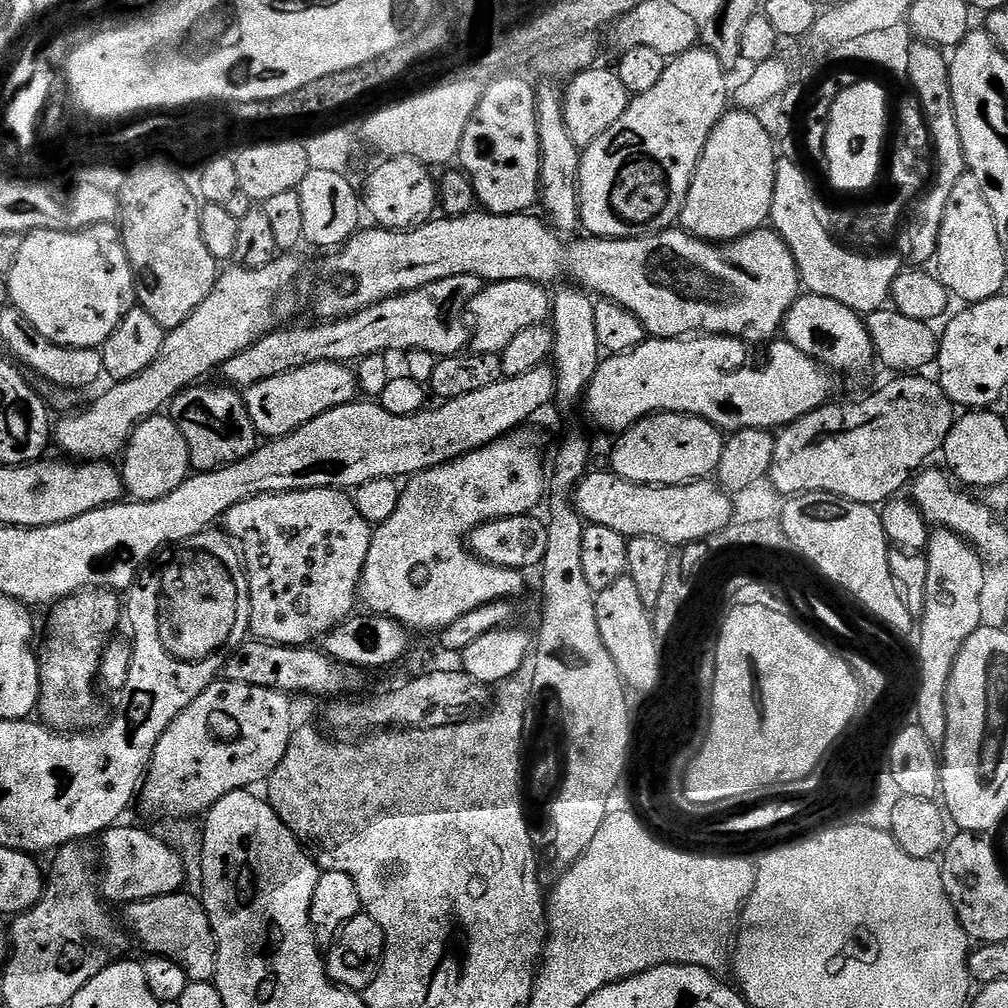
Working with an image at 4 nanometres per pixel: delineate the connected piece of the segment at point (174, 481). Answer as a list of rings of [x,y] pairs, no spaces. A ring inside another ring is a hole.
[[[157,414],[137,424],[132,429],[122,459],[122,484],[133,501],[166,498],[178,490],[193,471],[186,438],[182,438],[182,430],[178,430],[176,421],[168,414]]]

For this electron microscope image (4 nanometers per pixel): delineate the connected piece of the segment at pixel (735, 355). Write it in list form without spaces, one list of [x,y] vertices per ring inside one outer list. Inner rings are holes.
[[[696,334],[691,338],[675,340],[648,338],[634,350],[618,352],[601,359],[582,404],[583,407],[588,407],[589,418],[598,427],[619,434],[644,417],[654,416],[658,412],[701,416],[721,430],[780,430],[829,403],[831,396],[828,395],[832,392],[831,378],[833,379],[829,369],[819,364],[813,356],[807,356],[802,350],[798,350],[798,346],[794,346],[786,338],[769,343],[767,348],[768,353],[761,364],[748,364],[749,345],[735,336]]]

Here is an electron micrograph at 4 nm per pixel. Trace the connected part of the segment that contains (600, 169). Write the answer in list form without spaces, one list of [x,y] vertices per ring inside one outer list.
[[[697,46],[691,48],[686,54],[677,56],[667,61],[662,82],[650,90],[633,95],[628,101],[626,114],[606,130],[593,142],[589,148],[583,149],[580,157],[580,222],[583,231],[596,238],[611,238],[613,240],[625,240],[627,236],[652,236],[656,232],[665,232],[666,229],[673,227],[679,221],[680,211],[686,202],[686,194],[692,185],[692,179],[696,173],[698,162],[704,156],[704,147],[718,122],[724,117],[725,112],[730,108],[730,88],[728,92],[729,73],[722,66],[722,62],[712,53],[711,47]]]

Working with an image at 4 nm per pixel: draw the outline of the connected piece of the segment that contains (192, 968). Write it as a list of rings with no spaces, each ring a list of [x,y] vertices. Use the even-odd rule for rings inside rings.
[[[181,890],[153,900],[137,900],[123,909],[123,923],[129,933],[136,932],[141,946],[149,948],[149,953],[178,962],[178,966],[186,970],[191,983],[206,984],[216,979],[218,946],[203,899],[196,897],[195,900],[186,893],[187,891]]]

